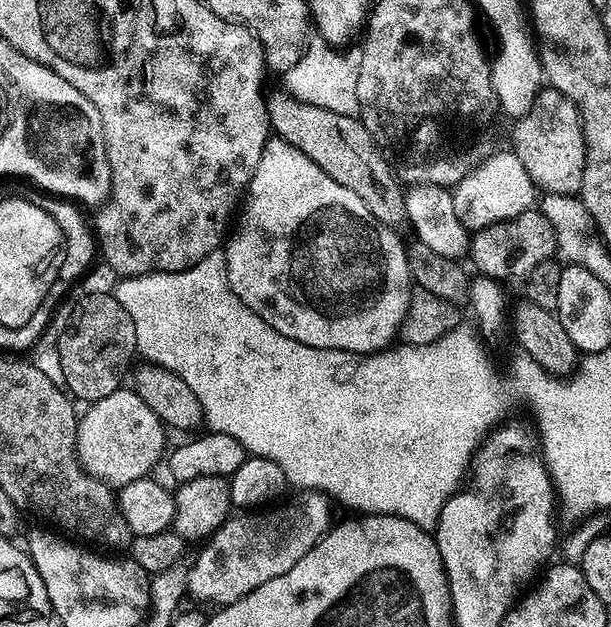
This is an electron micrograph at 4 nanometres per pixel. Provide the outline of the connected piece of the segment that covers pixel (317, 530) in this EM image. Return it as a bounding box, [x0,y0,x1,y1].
[189,492,332,608]

